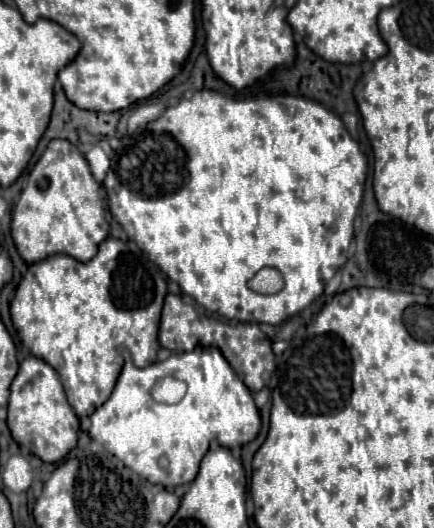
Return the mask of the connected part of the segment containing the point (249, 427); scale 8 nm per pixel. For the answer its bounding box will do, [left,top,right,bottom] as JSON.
[90,347,262,487]

